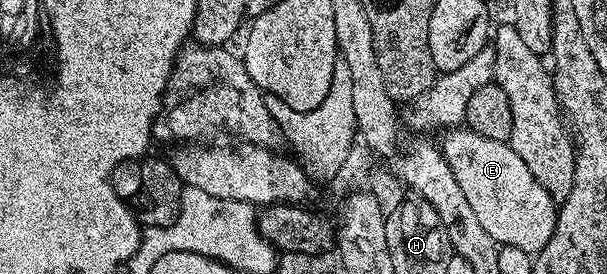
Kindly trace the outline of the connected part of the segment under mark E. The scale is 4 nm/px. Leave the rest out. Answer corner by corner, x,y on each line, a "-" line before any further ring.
451,129
442,136
441,150
449,169
453,169
453,177
457,179
457,185
461,187
461,193
465,193
477,221
489,233
489,237
496,244
502,246
516,246
517,249
530,253
538,253
549,245
549,241
555,232
557,220
557,203
550,193
543,188
541,181
529,173
529,165
517,157
517,153
511,148
510,142
489,141
489,137
481,137
477,133
466,129

